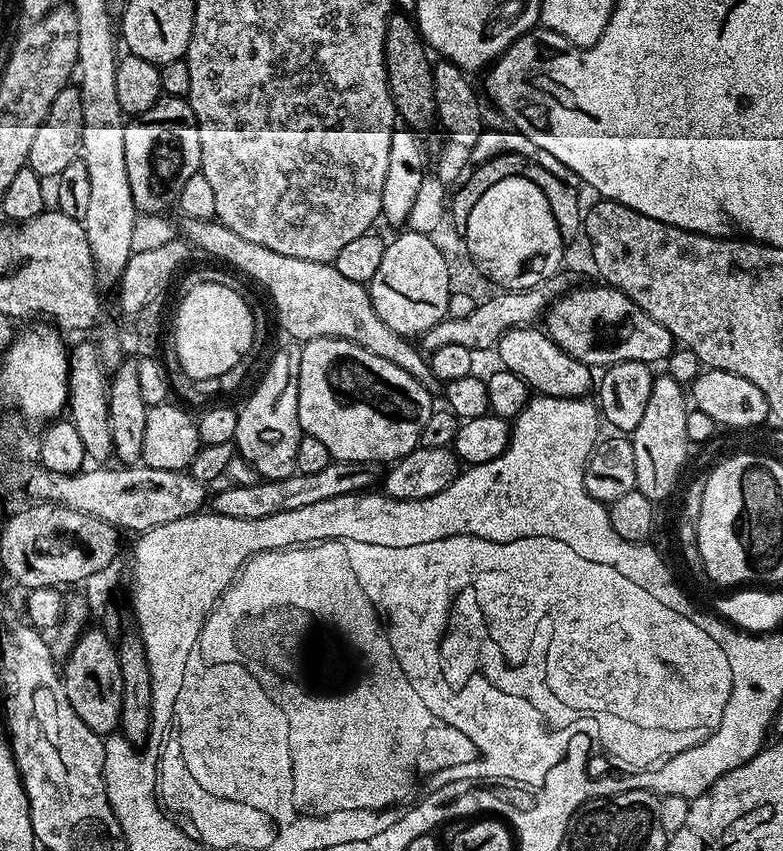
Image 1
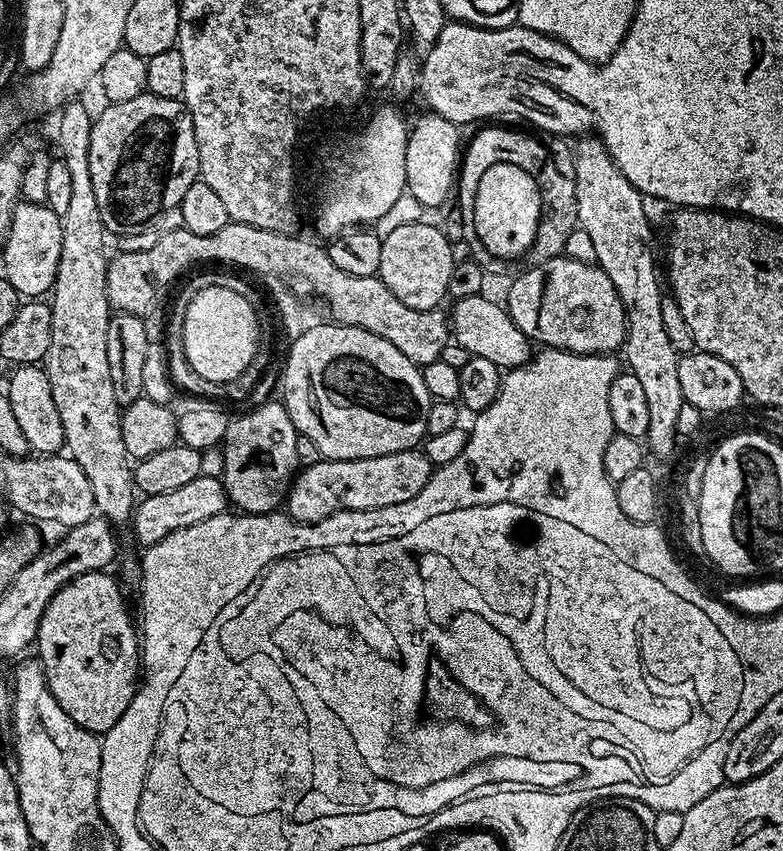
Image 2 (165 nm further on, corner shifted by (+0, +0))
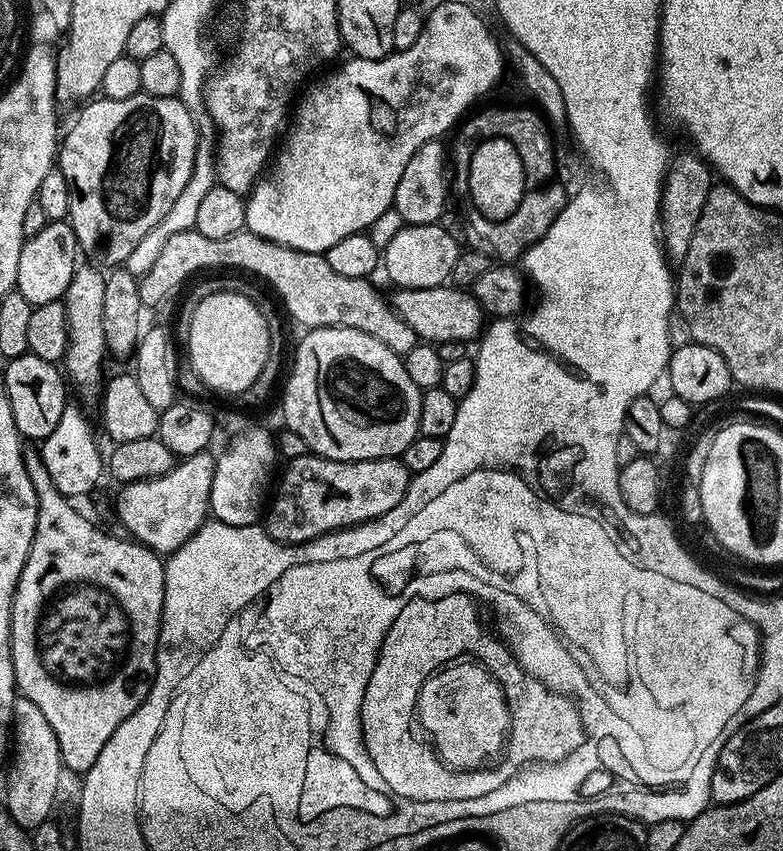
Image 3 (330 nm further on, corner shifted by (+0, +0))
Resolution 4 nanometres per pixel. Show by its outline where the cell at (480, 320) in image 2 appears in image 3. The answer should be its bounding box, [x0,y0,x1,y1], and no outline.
[390,286,486,346]

